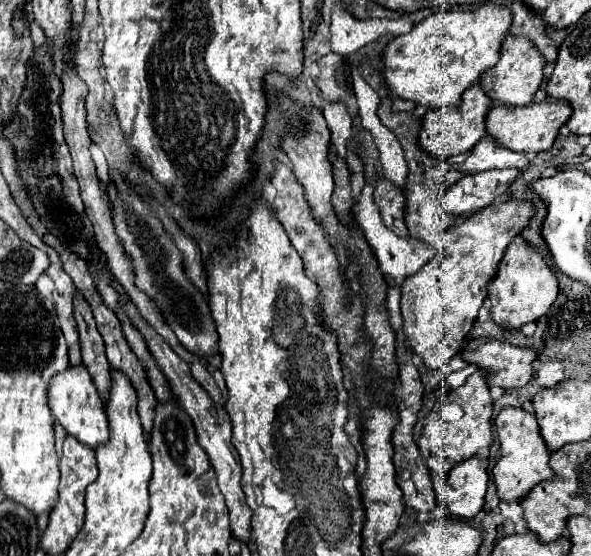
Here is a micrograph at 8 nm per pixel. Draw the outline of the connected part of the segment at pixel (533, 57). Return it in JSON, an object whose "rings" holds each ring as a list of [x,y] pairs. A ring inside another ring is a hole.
{"rings":[[[507,35],[501,47],[501,57],[497,65],[481,77],[481,87],[497,105],[523,107],[533,101],[533,95],[543,81],[543,67],[545,67],[545,57],[531,39],[521,35]],[[493,75],[495,75],[495,81],[493,81]]]}

